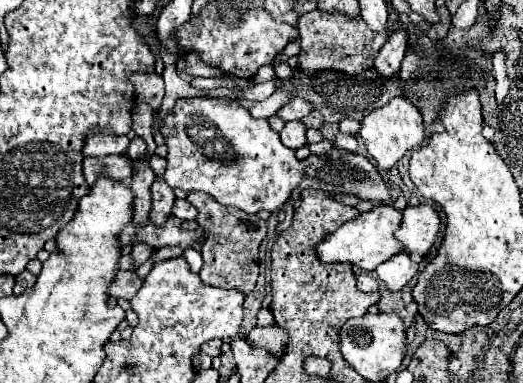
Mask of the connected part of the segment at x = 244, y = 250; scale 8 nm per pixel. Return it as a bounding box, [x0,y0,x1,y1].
[187,194,267,294]

